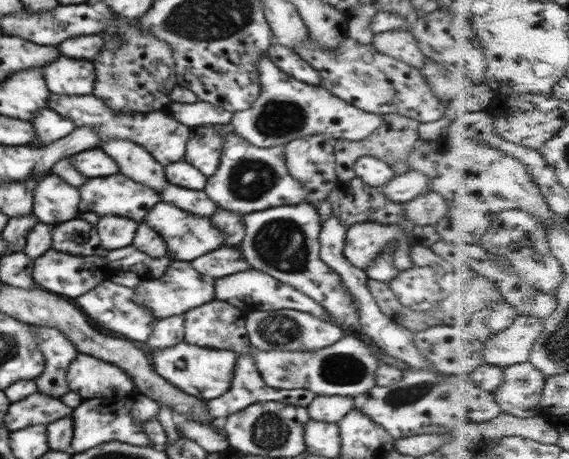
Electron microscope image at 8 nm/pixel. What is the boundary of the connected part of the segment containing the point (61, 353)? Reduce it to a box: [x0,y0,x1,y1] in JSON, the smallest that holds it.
[31,325,77,399]

